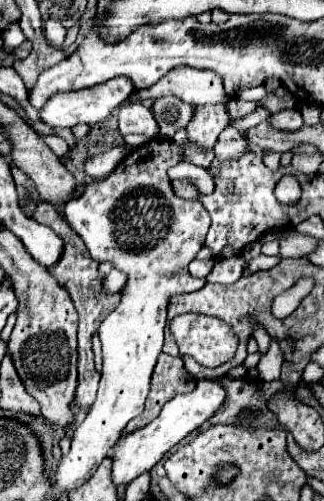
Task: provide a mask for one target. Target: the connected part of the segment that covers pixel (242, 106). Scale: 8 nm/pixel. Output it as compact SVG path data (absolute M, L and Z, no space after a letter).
M230 98L230 100L226 102L226 110L230 112L230 124L232 124L234 120L250 114L256 106L258 106L256 102L246 102L246 100L234 100L234 98Z

